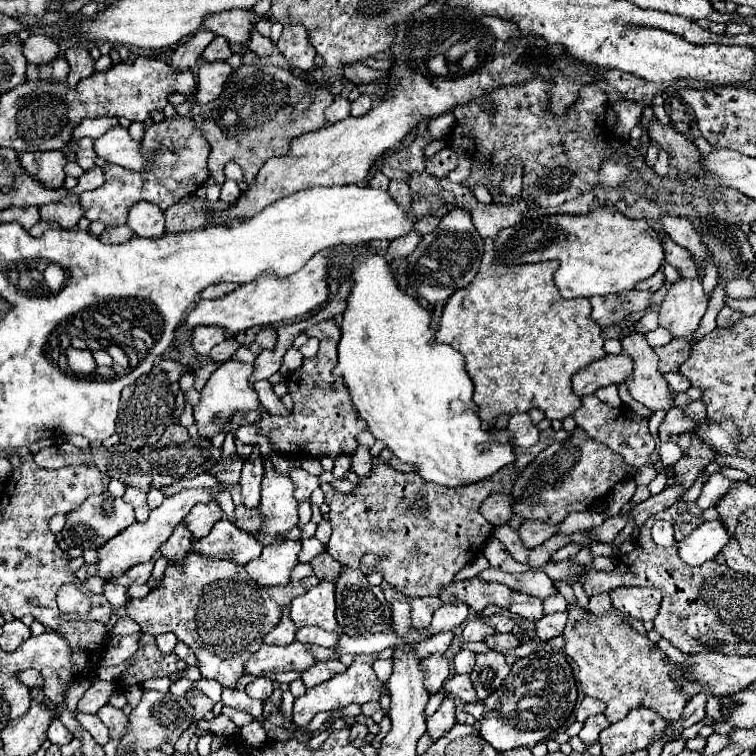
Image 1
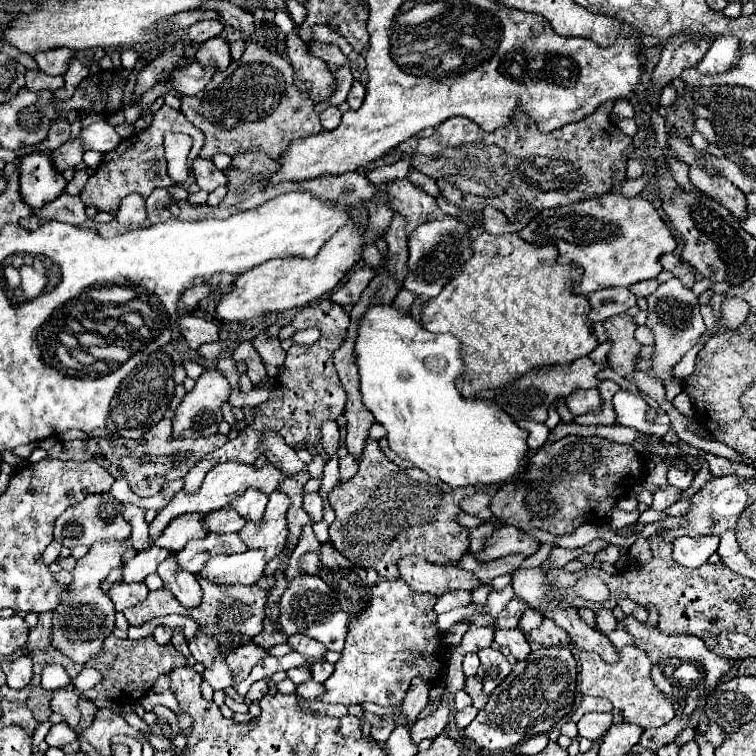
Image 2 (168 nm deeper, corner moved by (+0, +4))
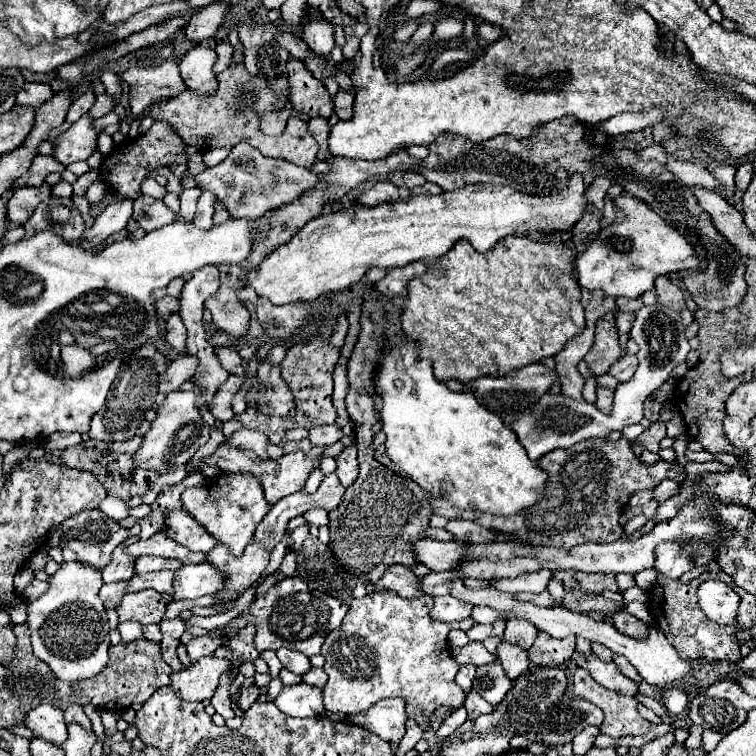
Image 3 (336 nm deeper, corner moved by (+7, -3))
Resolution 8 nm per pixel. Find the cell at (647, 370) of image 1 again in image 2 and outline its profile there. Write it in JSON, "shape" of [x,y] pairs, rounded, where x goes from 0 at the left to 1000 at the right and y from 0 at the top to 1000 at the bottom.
{"shape":[[[831,414],[812,417],[799,425],[807,464],[804,464],[804,485],[812,488],[820,499],[828,499],[839,491],[839,478],[847,464],[847,454],[839,451],[839,435],[841,427]]]}

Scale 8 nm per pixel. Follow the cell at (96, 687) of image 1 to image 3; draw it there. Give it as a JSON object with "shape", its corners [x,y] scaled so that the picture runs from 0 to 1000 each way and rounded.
{"shape":[[[52,931],[33,950],[33,960],[46,968],[49,976],[60,976],[70,984],[83,984],[89,979],[89,958],[83,955],[83,939],[73,931]]]}

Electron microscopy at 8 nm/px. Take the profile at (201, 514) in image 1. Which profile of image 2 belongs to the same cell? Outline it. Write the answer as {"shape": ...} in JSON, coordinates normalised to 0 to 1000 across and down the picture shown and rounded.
{"shape":[[[249,679],[233,684],[230,689],[225,689],[222,700],[217,700],[217,705],[204,716],[204,721],[220,724],[225,729],[238,729],[249,716],[272,710],[267,684],[270,684],[267,679]]]}

